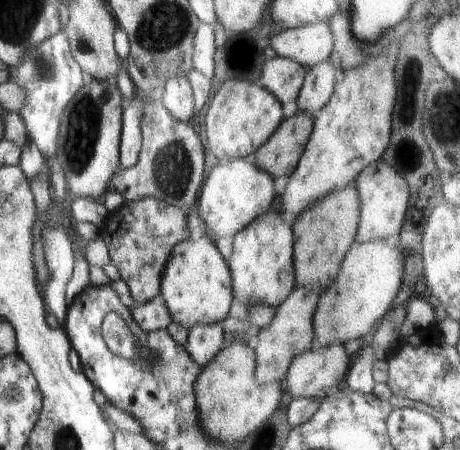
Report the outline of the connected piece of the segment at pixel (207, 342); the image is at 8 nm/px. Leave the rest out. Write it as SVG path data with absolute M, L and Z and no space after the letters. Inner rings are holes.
M218 323L195 325L188 331L187 352L201 368L223 348L223 330Z

